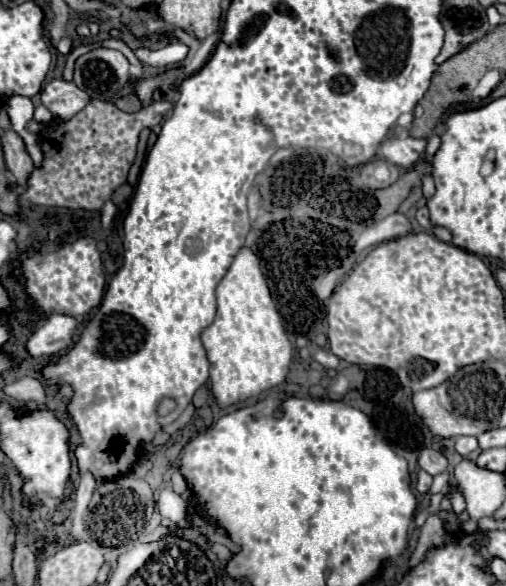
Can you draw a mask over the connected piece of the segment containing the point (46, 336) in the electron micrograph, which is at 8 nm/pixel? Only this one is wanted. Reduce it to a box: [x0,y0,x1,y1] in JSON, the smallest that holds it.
[27,314,77,356]

